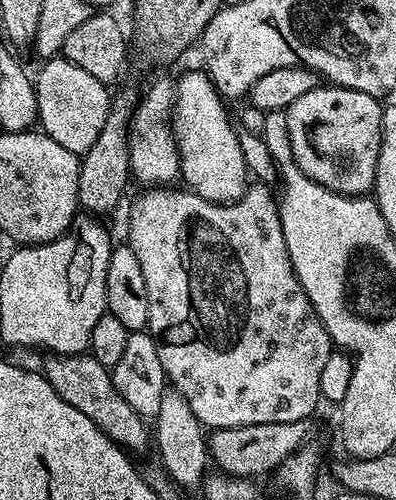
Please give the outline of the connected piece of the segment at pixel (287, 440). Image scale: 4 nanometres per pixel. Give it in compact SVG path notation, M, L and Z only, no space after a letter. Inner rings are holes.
M284 420L272 424L248 424L215 430L208 438L208 454L219 471L237 478L257 479L257 474L277 471L288 456L302 449L311 441L314 434L313 421Z

